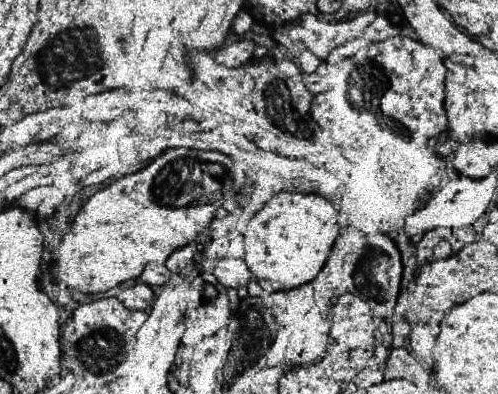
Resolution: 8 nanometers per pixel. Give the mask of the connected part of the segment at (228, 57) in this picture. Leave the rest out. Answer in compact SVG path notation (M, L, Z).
M235 41L219 49L219 53L215 53L215 61L225 67L239 67L249 61L251 51L253 51L253 41Z

